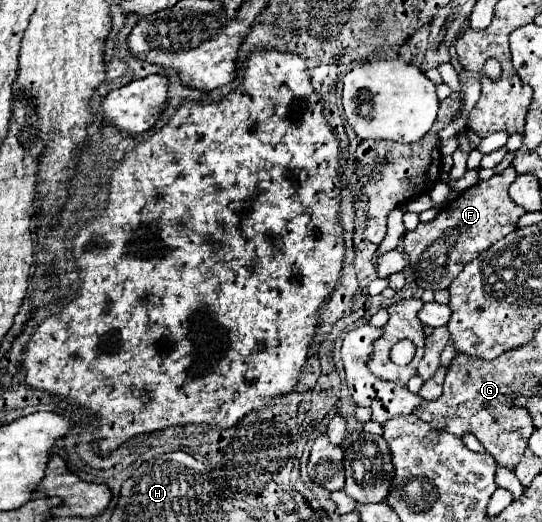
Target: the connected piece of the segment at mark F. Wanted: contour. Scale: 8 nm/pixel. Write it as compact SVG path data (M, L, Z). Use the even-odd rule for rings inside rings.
M509 166L505 172L495 174L489 180L481 180L461 192L437 214L433 222L419 224L413 232L405 232L403 248L409 256L409 266L413 270L417 286L423 290L447 288L465 264L469 264L483 250L491 248L493 242L501 240L517 228L517 220L525 214L525 210L521 206L515 206L507 194L515 178L517 172L513 166Z

